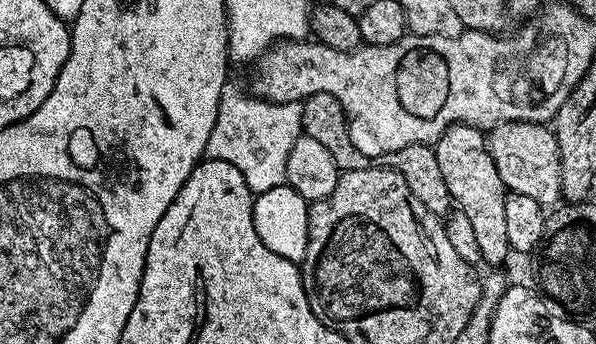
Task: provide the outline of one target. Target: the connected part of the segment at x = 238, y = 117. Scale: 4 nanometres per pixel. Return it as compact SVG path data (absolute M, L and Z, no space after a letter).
M227 82L224 90L220 90L216 126L212 126L205 159L232 162L244 174L244 182L248 182L251 192L257 194L286 183L288 154L292 154L292 146L303 135L302 105L273 104L260 99L242 84Z

